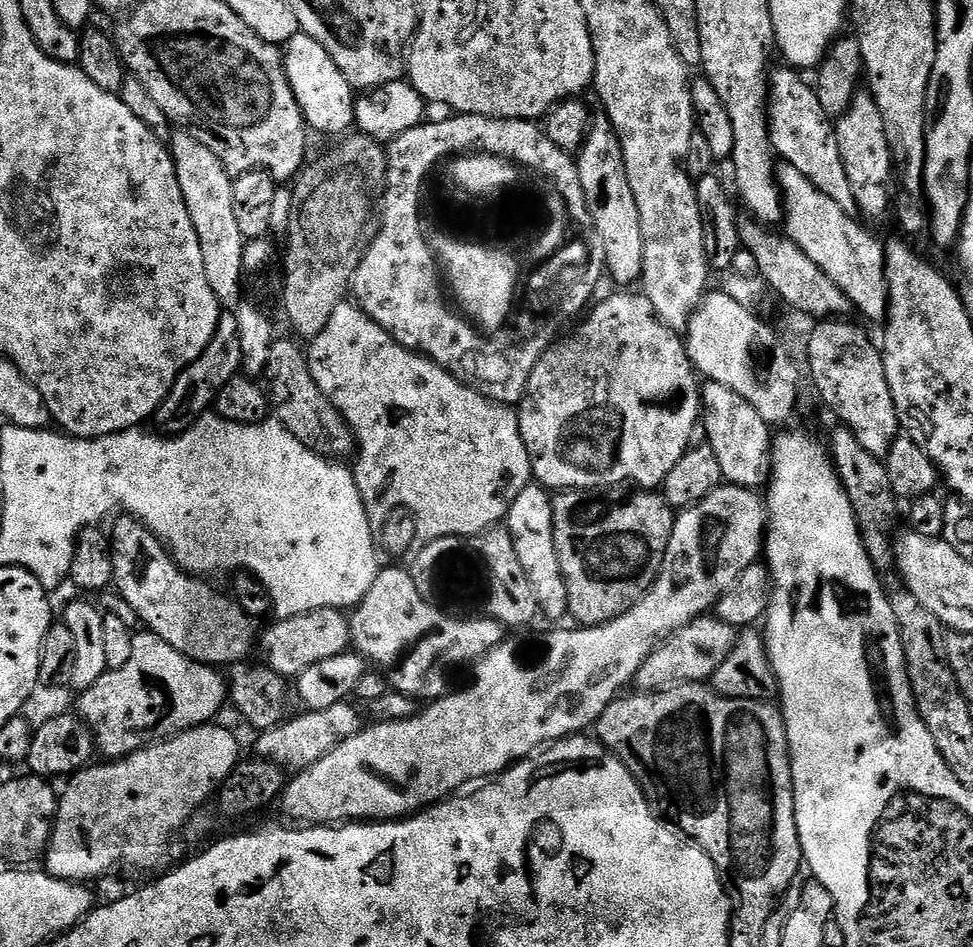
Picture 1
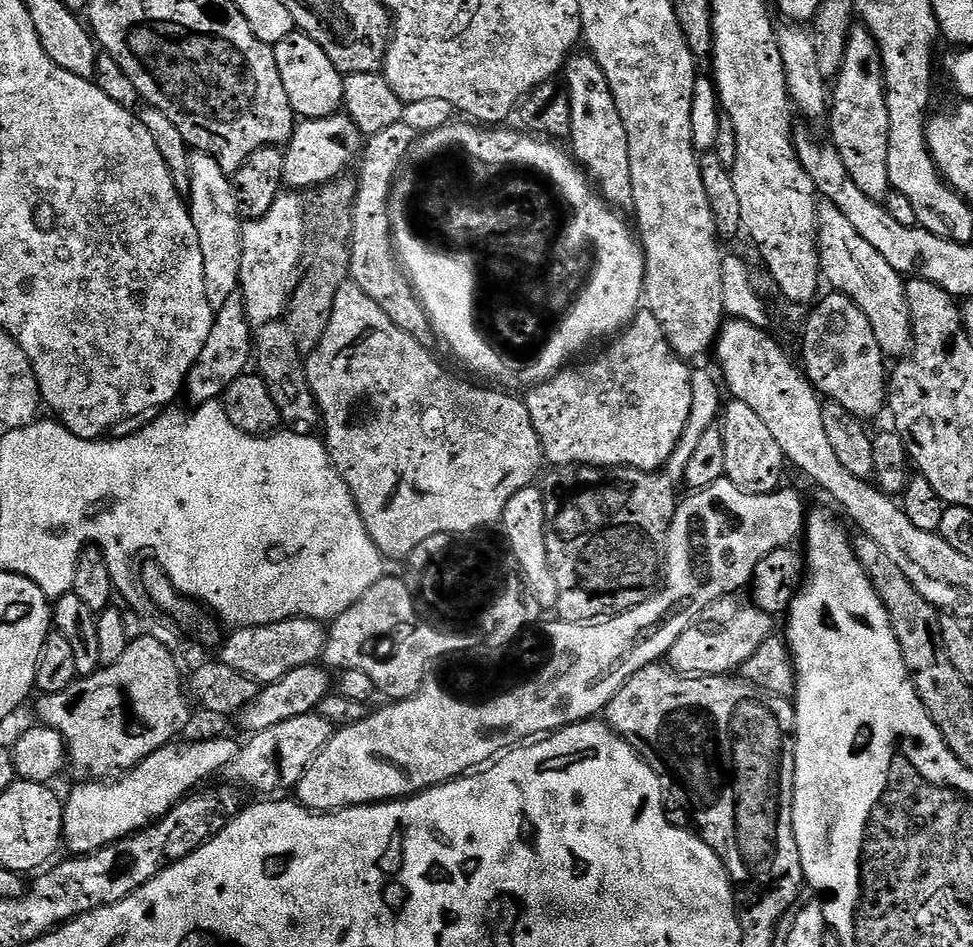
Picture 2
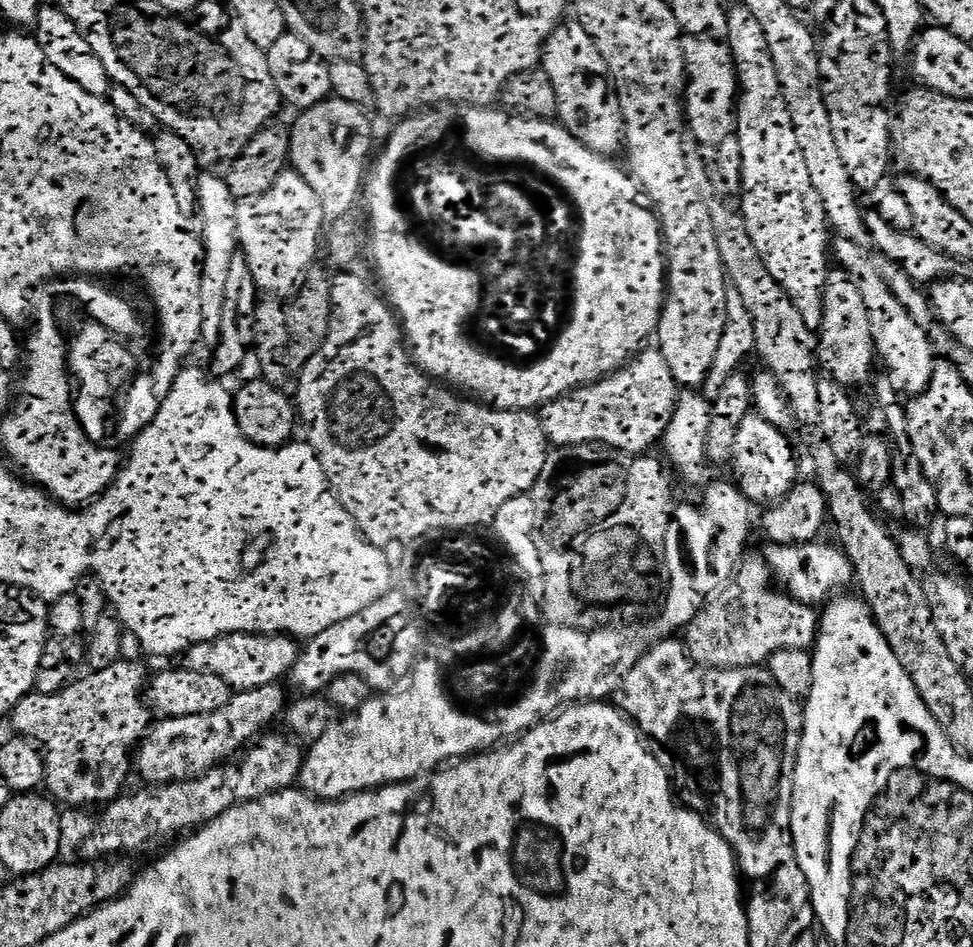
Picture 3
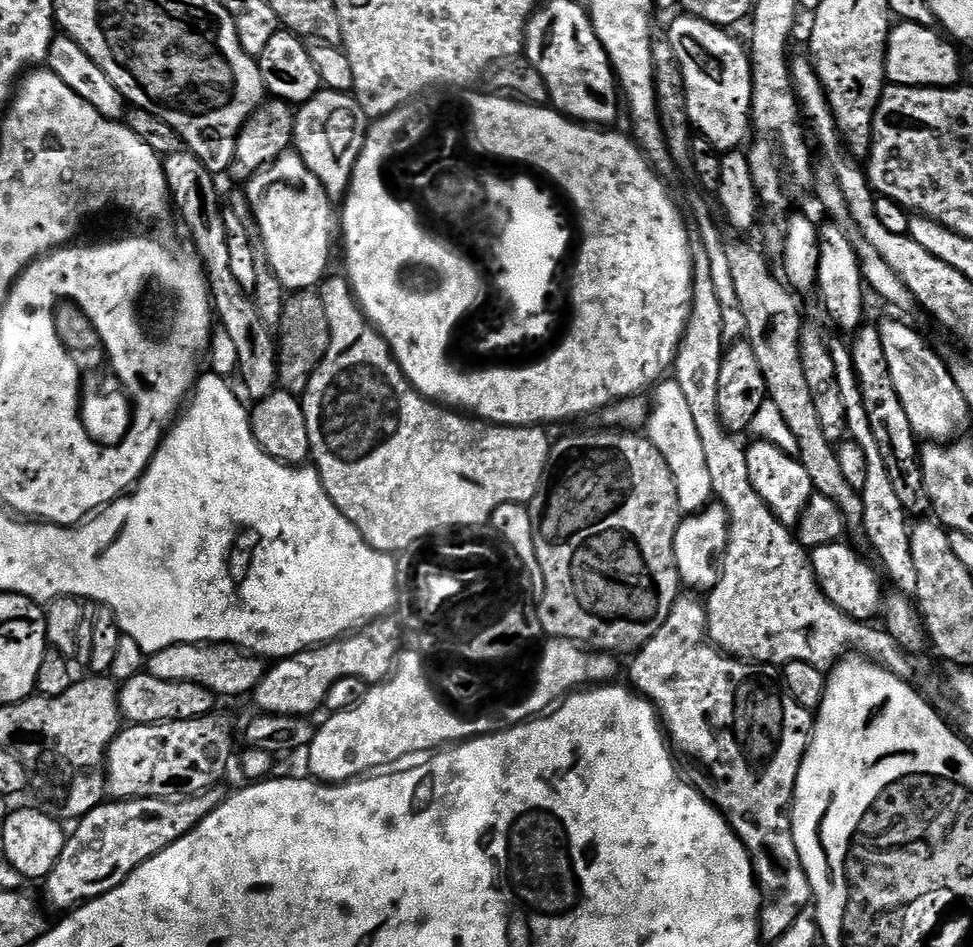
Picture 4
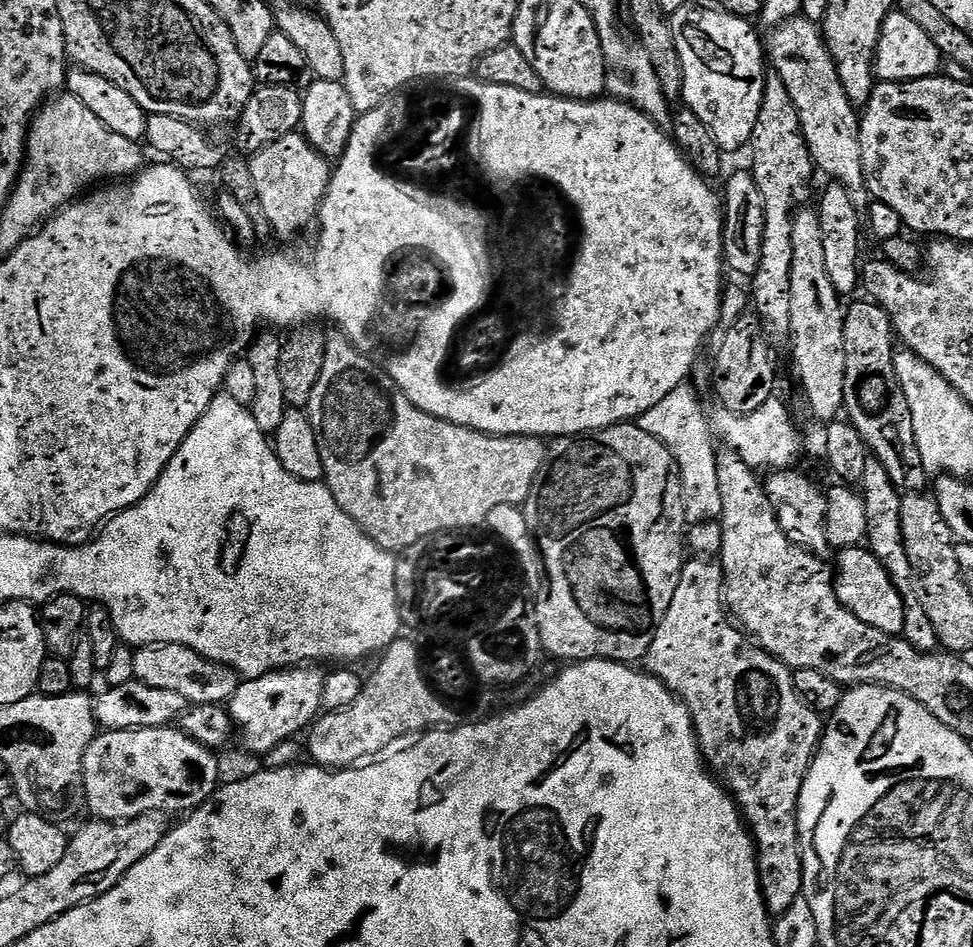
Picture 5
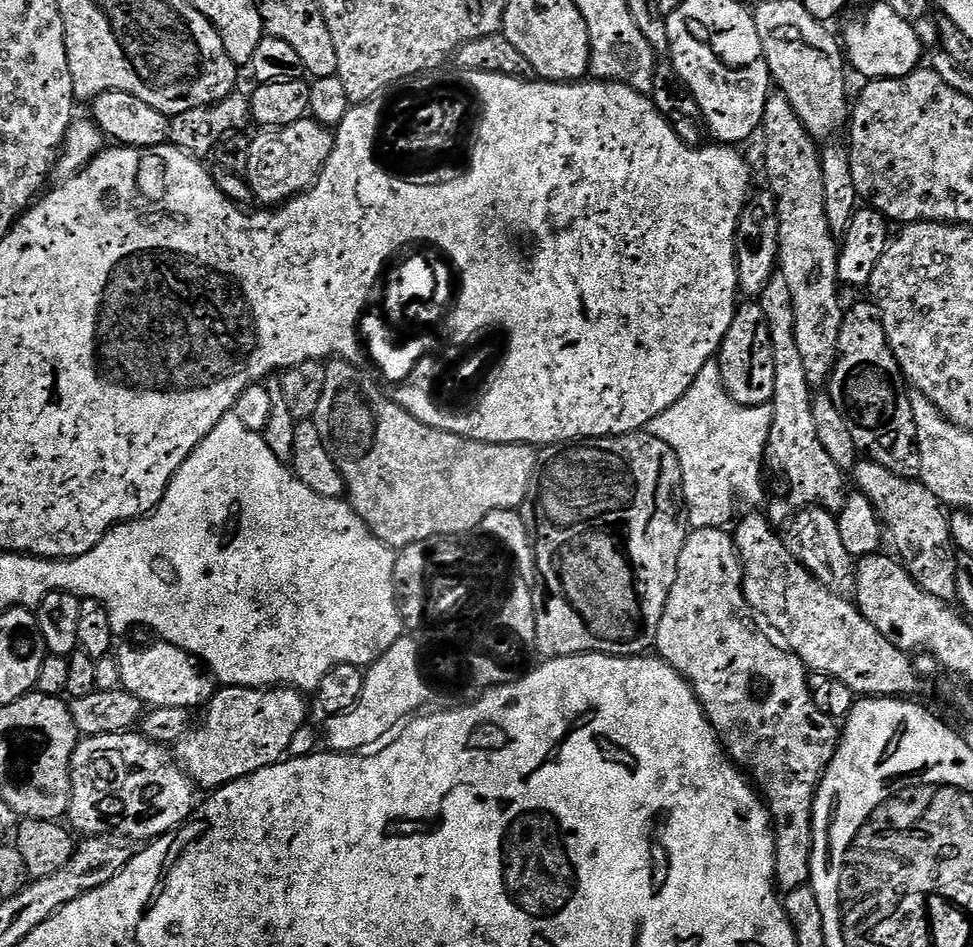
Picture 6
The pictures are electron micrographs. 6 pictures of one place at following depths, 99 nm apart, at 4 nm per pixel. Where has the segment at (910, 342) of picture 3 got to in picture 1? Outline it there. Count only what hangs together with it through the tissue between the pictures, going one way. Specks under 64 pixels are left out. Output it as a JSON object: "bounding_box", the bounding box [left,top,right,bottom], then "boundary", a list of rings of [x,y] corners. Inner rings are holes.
{"bounding_box":[776,163,888,321],"boundary":[[[781,163],[776,169],[776,183],[779,184],[781,193],[784,197],[784,219],[788,224],[789,230],[786,231],[787,239],[793,240],[794,243],[806,254],[806,258],[814,262],[820,270],[836,286],[852,299],[855,309],[864,314],[868,320],[887,321],[888,319],[888,283],[884,273],[884,253],[885,245],[879,244],[866,229],[860,224],[855,224],[853,217],[844,212],[838,202],[822,192],[801,171],[796,170],[793,165]]]}

